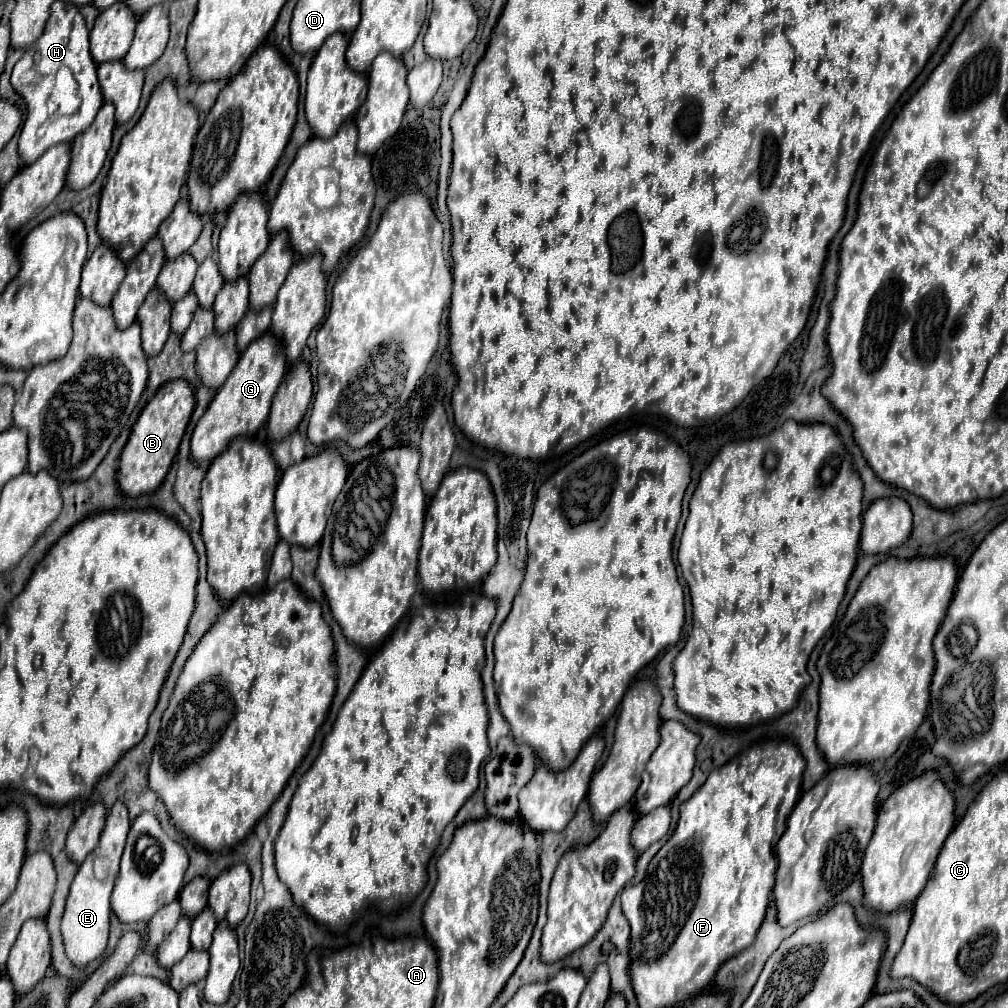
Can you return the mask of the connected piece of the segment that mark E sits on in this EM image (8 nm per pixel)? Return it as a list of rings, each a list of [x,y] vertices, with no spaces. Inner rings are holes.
[[[115,802],[115,806],[109,812],[107,824],[101,832],[99,846],[93,854],[85,858],[85,862],[79,866],[79,872],[71,884],[69,896],[67,896],[67,908],[61,922],[61,934],[67,958],[75,966],[87,966],[95,958],[99,958],[107,946],[107,934],[109,934],[109,914],[111,914],[111,892],[117,882],[119,874],[119,860],[125,848],[127,832],[129,832],[129,814],[123,802]]]

